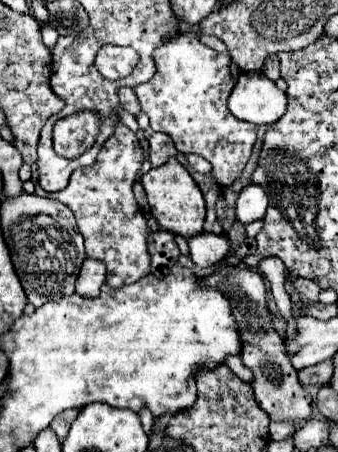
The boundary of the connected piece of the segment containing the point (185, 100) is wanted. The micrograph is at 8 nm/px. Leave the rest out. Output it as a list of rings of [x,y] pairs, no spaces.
[[[189,32],[167,38],[153,50],[153,60],[157,68],[155,76],[133,88],[141,110],[149,116],[153,132],[171,136],[181,154],[203,156],[211,162],[217,184],[231,186],[243,172],[257,140],[257,126],[237,120],[227,108],[227,98],[235,86],[229,74],[231,56],[203,46],[199,36]]]

